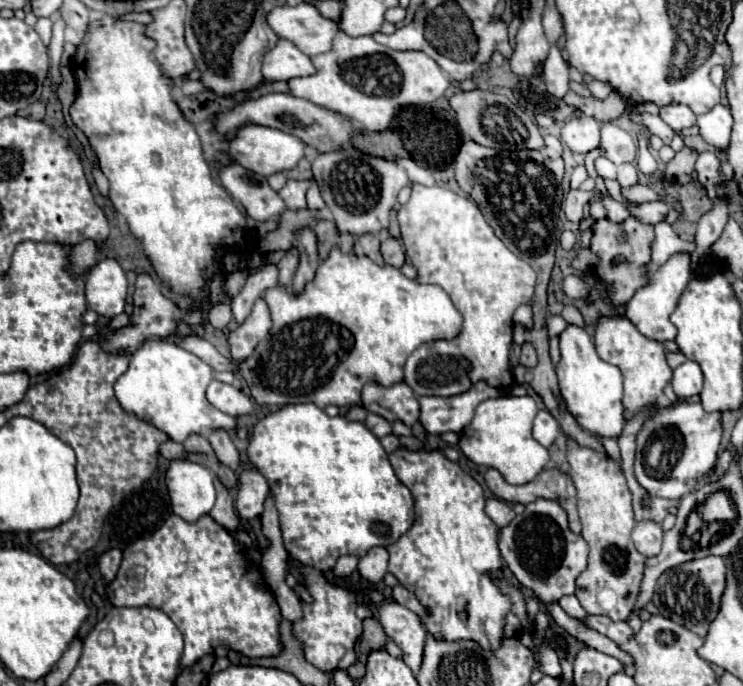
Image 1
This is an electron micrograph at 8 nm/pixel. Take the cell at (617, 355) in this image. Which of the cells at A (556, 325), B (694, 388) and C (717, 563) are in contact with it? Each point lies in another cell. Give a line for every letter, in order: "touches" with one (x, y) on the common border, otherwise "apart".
A: apart
B: touches (672, 378)
C: apart

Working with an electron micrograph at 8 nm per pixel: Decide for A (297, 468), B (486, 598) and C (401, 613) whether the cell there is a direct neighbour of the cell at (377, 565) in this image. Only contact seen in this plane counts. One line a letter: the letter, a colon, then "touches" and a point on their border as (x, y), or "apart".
A: touches (371, 549)
B: touches (388, 558)
C: apart

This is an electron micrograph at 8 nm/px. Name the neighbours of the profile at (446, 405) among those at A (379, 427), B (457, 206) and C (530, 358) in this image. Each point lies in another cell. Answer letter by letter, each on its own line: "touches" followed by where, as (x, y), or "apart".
A: apart
B: touches (463, 392)
C: apart

